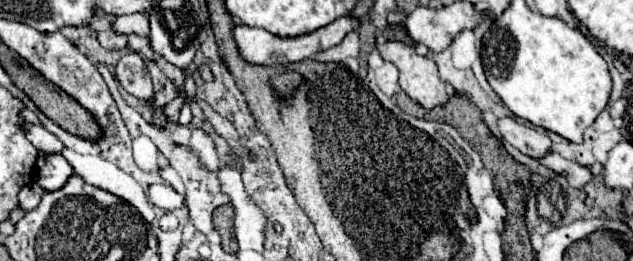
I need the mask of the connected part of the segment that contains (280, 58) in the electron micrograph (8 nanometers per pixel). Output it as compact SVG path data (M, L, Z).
M342 16L338 20L334 20L332 24L306 34L306 36L298 36L298 38L278 38L262 28L248 28L244 24L234 24L232 26L232 38L240 50L240 56L248 62L248 64L256 64L256 66L288 66L294 62L302 62L306 58L310 58L316 52L324 52L328 48L338 46L344 36L348 32L354 32L354 24L360 22L360 18L352 18L352 16Z

